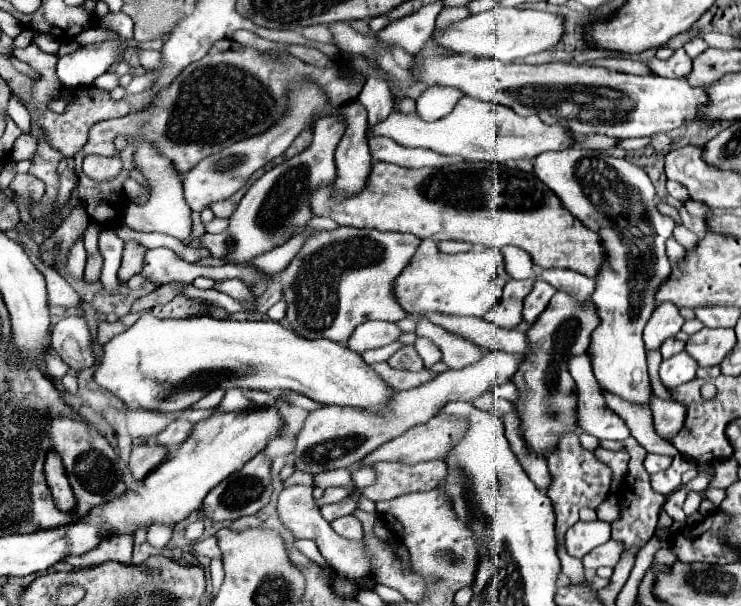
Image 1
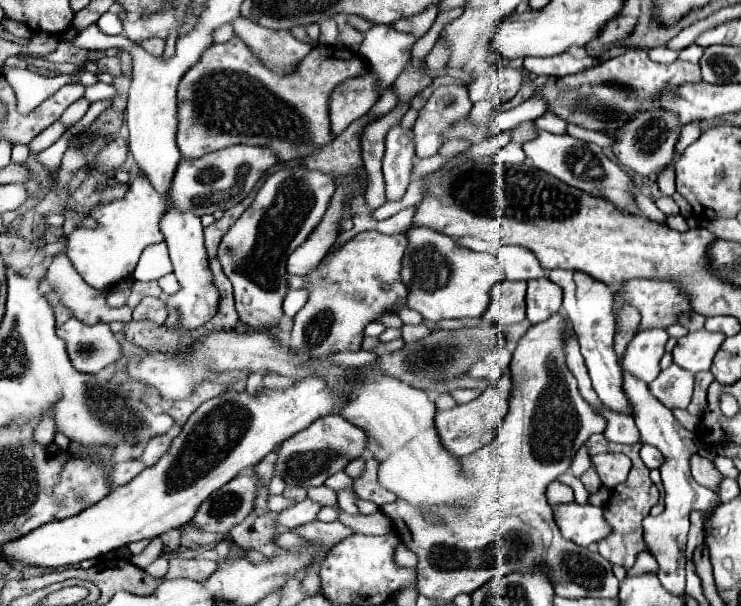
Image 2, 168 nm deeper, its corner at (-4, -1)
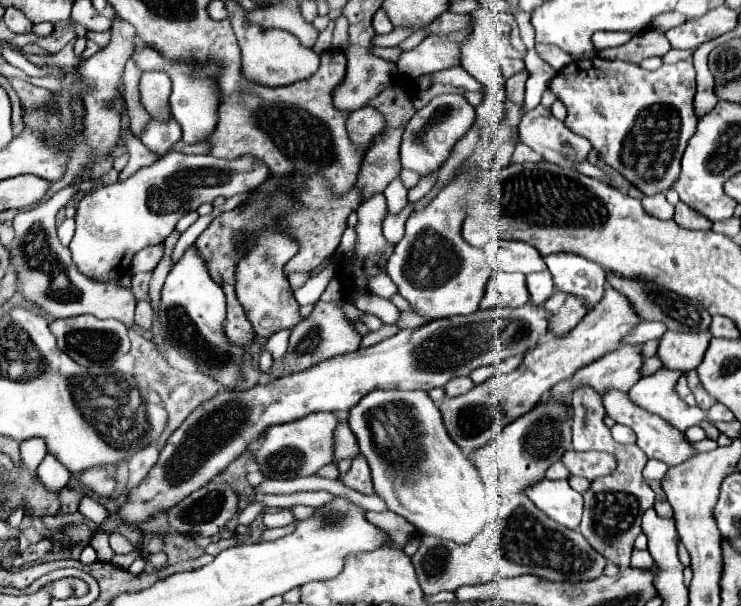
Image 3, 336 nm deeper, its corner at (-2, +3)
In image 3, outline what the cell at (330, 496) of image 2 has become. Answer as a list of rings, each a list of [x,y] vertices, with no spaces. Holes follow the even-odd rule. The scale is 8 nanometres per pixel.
[[[297,491],[287,495],[263,495],[255,493],[253,501],[263,503],[267,507],[293,507],[293,505],[309,505],[309,507],[321,507],[327,505],[333,499],[329,491]]]

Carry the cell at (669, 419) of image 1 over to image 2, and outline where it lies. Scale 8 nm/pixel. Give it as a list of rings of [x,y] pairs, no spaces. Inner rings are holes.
[[[693,453],[689,461],[691,461],[691,475],[693,475],[693,479],[699,485],[705,485],[705,487],[717,491],[717,485],[719,485],[723,475],[715,469],[713,461],[709,461],[707,457],[701,457],[699,453]]]

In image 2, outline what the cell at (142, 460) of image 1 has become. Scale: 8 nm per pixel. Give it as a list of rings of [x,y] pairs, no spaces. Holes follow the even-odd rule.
[[[129,459],[129,461],[125,461],[125,463],[117,463],[117,465],[113,467],[113,471],[111,471],[111,481],[113,481],[115,485],[125,485],[125,483],[129,483],[133,477],[137,477],[145,467],[147,467],[147,465],[145,465],[143,461],[139,461],[139,459]]]

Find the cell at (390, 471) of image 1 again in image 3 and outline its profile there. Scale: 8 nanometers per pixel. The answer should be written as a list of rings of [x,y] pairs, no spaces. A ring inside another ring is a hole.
[[[357,455],[351,463],[351,469],[341,477],[341,483],[359,491],[359,493],[365,493],[365,495],[373,495],[373,485],[371,485],[371,473],[369,473],[369,465],[365,461],[363,455]]]

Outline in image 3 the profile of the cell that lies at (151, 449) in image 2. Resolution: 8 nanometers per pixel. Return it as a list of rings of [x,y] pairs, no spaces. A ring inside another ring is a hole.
[[[149,445],[147,449],[141,449],[139,453],[135,453],[135,457],[129,459],[129,481],[127,481],[127,493],[131,489],[135,489],[145,477],[147,473],[153,469],[153,465],[157,463],[159,457],[159,449],[157,445]]]

